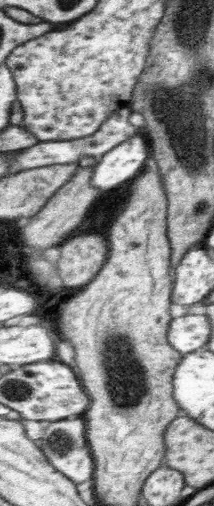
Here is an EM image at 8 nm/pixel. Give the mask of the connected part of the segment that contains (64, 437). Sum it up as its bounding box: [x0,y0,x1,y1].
[42,417,96,484]

